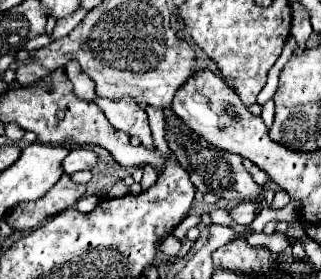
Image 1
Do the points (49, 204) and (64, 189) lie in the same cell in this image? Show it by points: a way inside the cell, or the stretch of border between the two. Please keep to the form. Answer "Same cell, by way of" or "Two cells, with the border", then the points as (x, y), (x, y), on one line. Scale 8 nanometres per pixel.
Same cell, by way of (56, 195)

